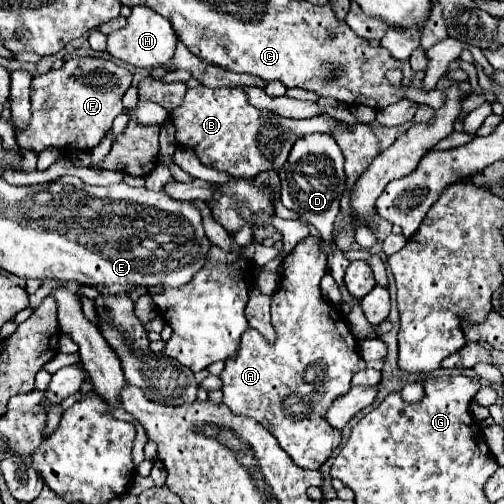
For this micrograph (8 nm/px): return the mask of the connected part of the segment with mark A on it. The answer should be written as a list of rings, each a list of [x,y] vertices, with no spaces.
[[[307,236],[283,260],[283,280],[271,300],[271,324],[277,336],[275,342],[269,344],[255,328],[245,330],[241,334],[239,354],[227,360],[225,370],[219,374],[223,382],[223,404],[237,416],[249,416],[259,424],[265,422],[263,428],[267,428],[279,440],[281,448],[293,458],[293,462],[305,470],[319,470],[339,446],[341,430],[331,428],[327,420],[323,420],[323,412],[327,412],[333,400],[349,392],[353,374],[365,368],[365,360],[359,354],[359,342],[345,324],[343,314],[321,296],[319,282],[327,272],[327,254],[319,248],[319,244],[319,238]]]

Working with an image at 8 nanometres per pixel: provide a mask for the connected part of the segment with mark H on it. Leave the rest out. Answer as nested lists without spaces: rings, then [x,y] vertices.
[[[135,6],[131,16],[127,18],[127,26],[111,32],[107,40],[107,52],[113,58],[119,58],[123,62],[129,62],[137,68],[155,68],[155,66],[165,66],[177,48],[177,36],[175,30],[171,28],[171,22],[159,14],[155,14],[147,6]]]

